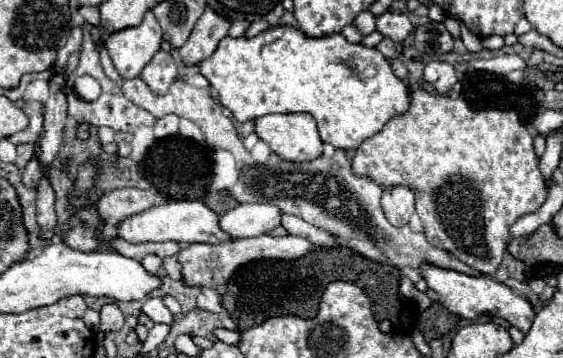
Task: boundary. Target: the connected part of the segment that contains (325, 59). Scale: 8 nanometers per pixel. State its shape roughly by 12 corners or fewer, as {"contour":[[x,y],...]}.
{"contour":[[295,27],[199,67],[237,121],[311,113],[357,149],[409,109],[377,49]]}

